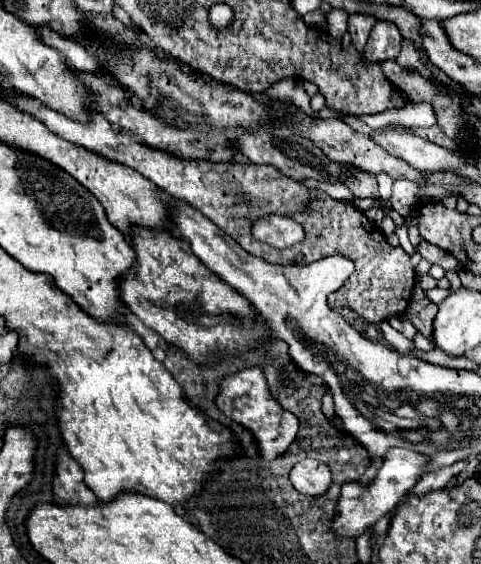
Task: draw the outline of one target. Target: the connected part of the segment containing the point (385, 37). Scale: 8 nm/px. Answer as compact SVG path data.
M377 20L361 56L365 62L379 62L379 64L385 60L393 60L401 52L401 40L403 36L399 34L395 24Z

